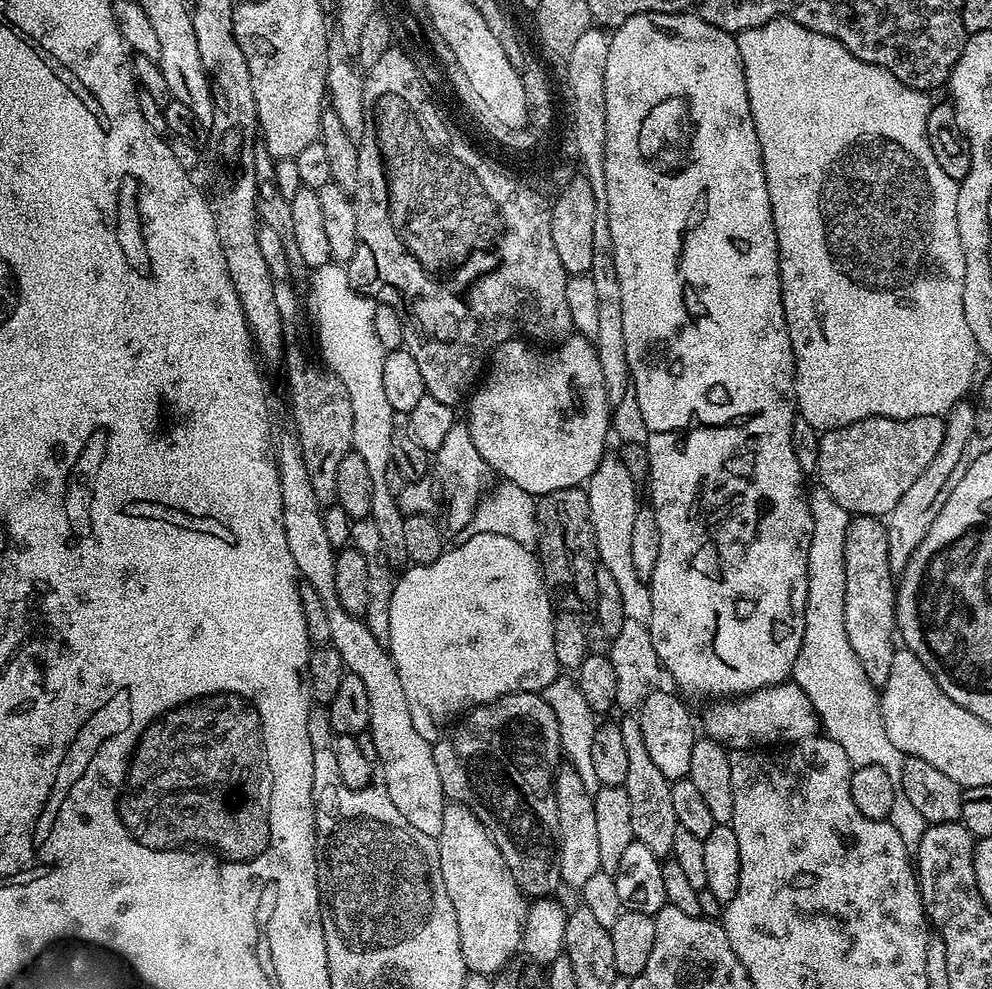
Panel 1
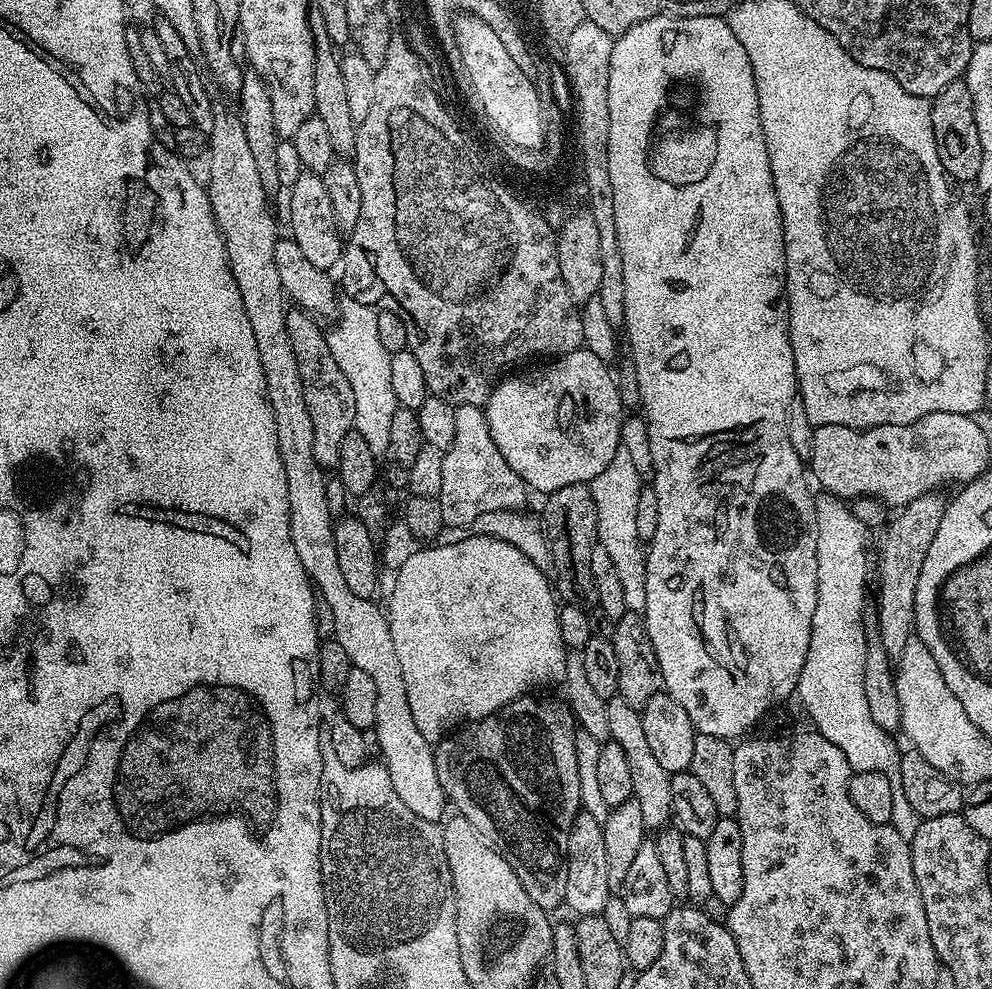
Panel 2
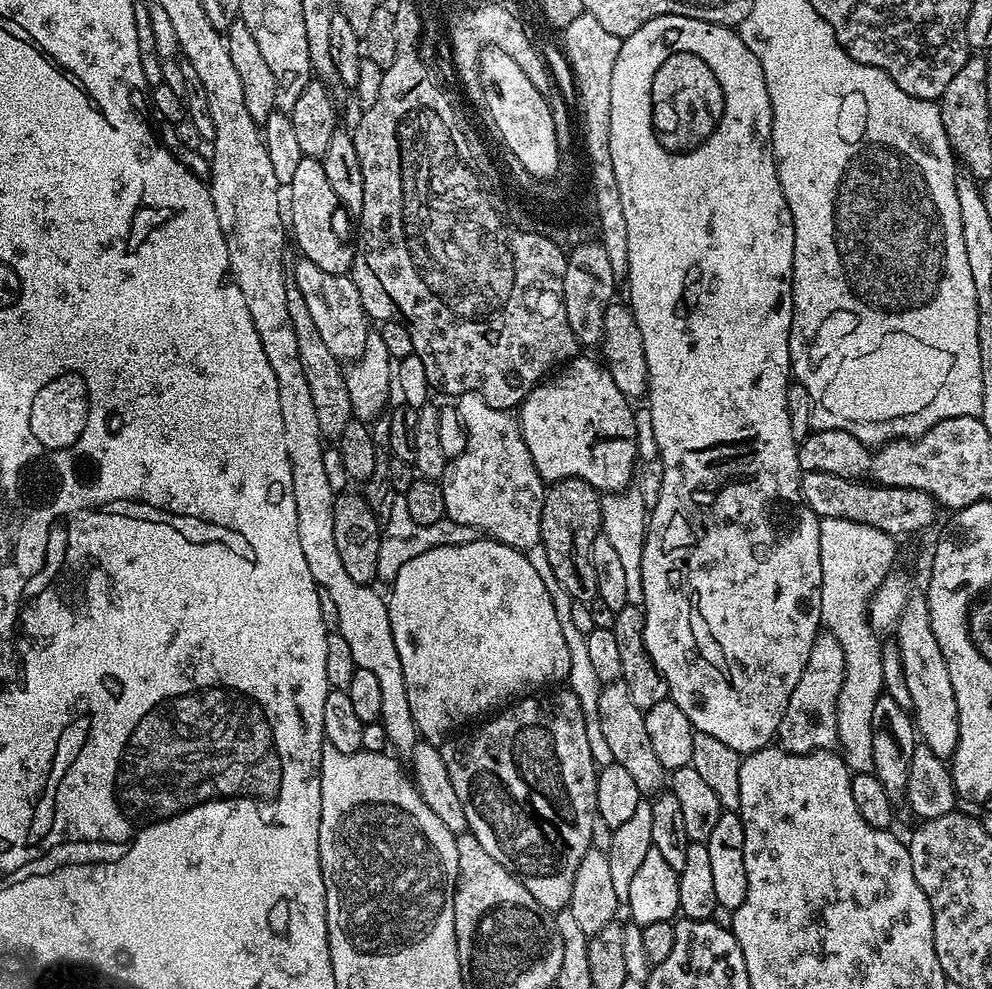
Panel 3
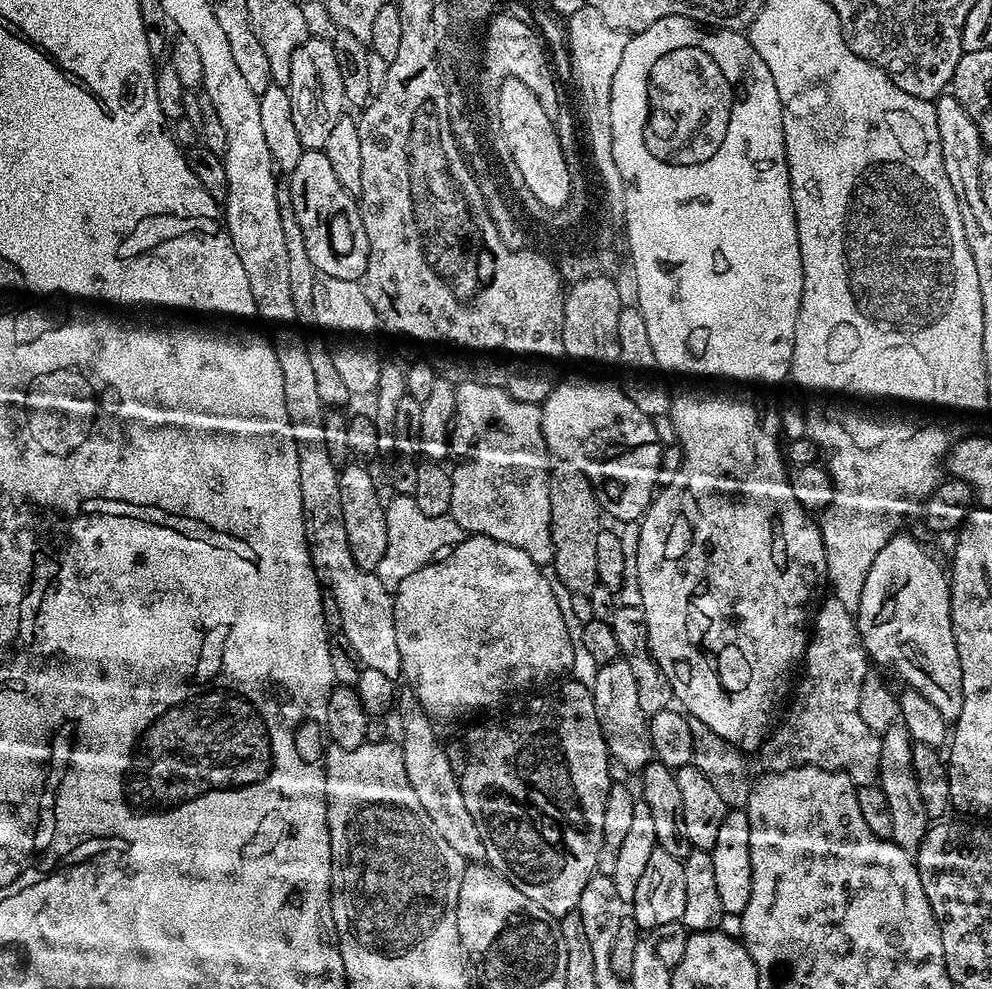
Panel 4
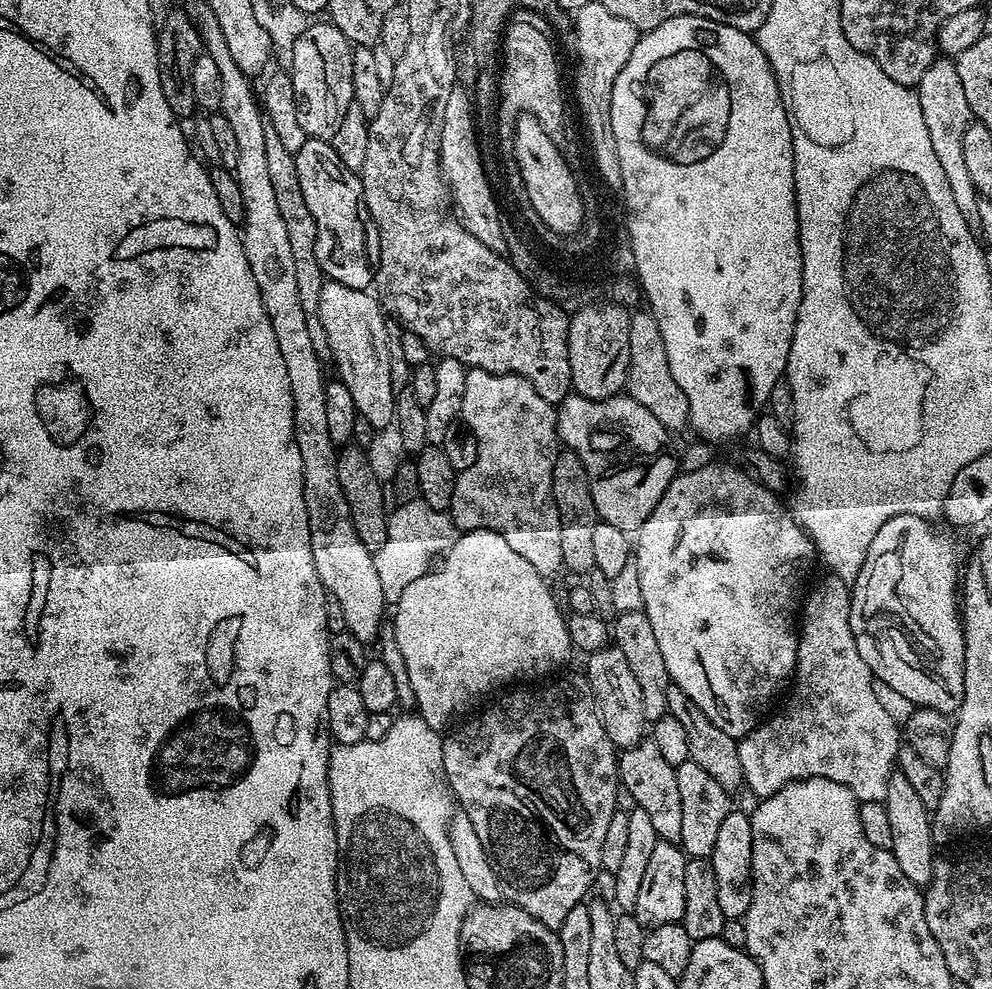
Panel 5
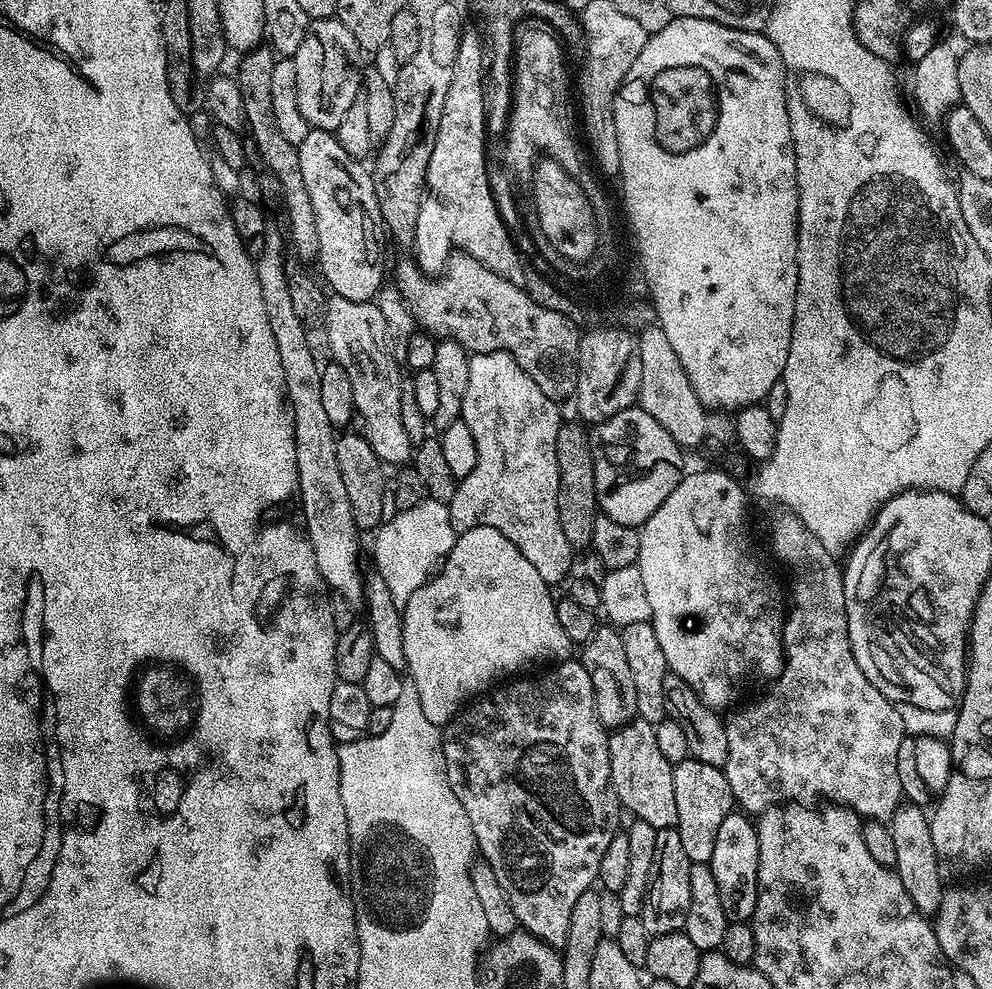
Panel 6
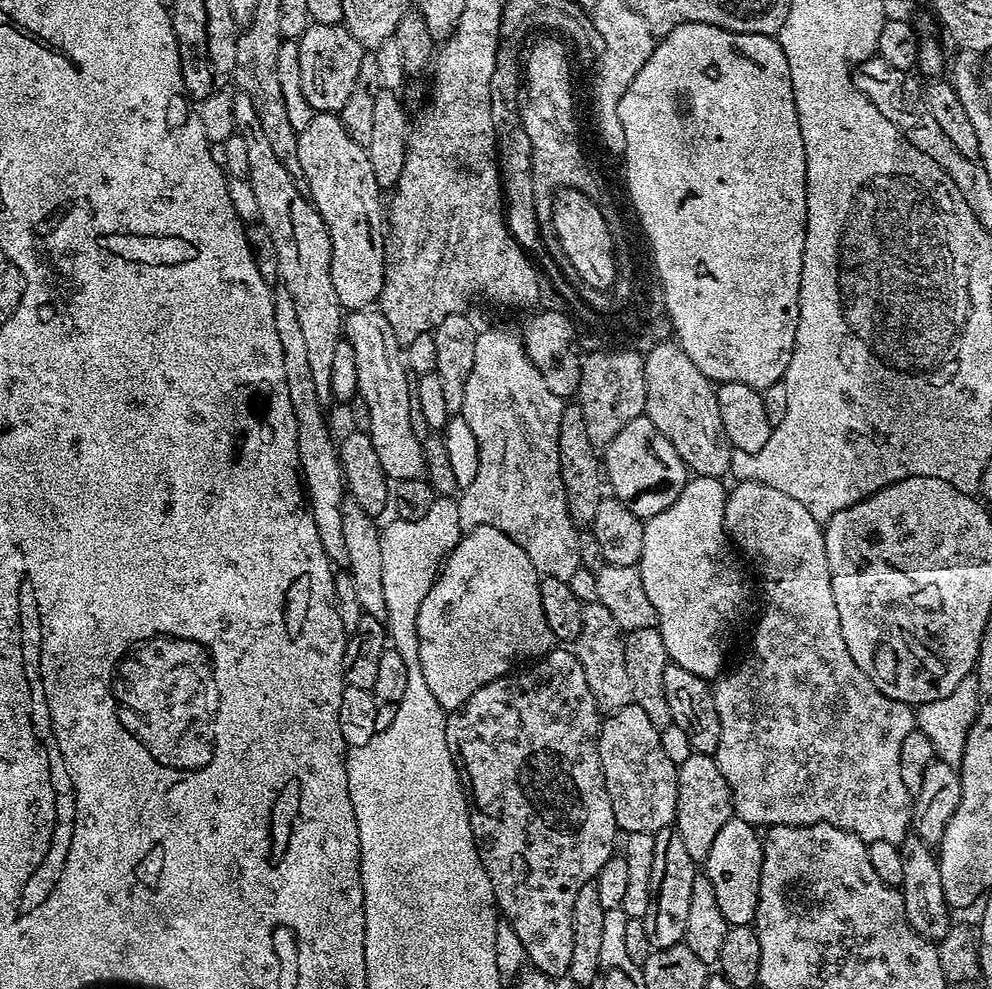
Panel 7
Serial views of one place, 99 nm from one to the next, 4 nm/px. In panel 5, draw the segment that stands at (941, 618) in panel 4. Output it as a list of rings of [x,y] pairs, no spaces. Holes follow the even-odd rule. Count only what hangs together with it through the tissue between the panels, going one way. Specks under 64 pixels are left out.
[[[902,514],[880,527],[874,542],[870,542],[862,570],[850,588],[850,630],[854,630],[854,642],[858,642],[862,662],[870,666],[875,679],[910,698],[915,707],[955,714],[964,701],[964,625],[958,603],[962,560],[960,564],[955,542],[932,524],[935,523],[931,519]]]

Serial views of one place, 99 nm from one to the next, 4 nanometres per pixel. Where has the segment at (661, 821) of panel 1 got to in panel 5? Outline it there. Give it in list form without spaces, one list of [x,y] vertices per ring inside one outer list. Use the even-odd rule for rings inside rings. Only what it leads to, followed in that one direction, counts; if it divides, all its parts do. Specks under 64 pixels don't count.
[[[615,646],[600,648],[591,653],[587,660],[586,675],[592,687],[600,721],[610,742],[618,750],[633,748],[634,745],[645,739],[646,721],[642,706],[642,690],[638,687],[634,673],[630,671],[630,665],[626,663],[622,650],[618,650]]]

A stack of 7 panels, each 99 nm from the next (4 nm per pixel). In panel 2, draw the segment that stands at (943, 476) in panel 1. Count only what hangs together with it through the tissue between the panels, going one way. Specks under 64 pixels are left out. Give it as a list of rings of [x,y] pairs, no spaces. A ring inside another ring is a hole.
[[[934,491],[922,494],[922,498],[914,498],[914,502],[899,509],[883,529],[884,541],[880,544],[880,589],[877,592],[875,589],[874,592],[876,632],[880,635],[877,636],[878,643],[893,662],[899,660],[902,650],[906,650],[906,642],[913,640],[916,631],[914,590],[918,586],[918,574],[922,574],[922,562],[926,562],[926,550],[930,550],[934,534],[938,534],[938,526],[942,522],[946,500],[940,495],[939,491]]]

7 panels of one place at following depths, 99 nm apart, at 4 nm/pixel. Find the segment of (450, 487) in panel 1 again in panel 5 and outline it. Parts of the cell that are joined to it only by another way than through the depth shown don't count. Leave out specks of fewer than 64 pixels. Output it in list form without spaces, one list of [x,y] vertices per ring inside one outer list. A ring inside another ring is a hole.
[[[470,368],[466,374],[466,390],[462,394],[460,420],[474,434],[478,458],[474,466],[456,477],[450,509],[453,522],[464,532],[490,530],[494,534],[502,534],[507,544],[516,553],[522,554],[522,558],[526,558],[538,574],[552,578],[556,571],[564,568],[560,511],[552,493],[554,462],[558,455],[556,408],[546,402],[546,398],[542,398],[542,394],[538,394],[526,378],[509,372],[498,374]]]

